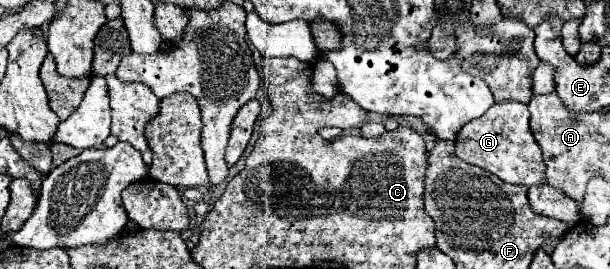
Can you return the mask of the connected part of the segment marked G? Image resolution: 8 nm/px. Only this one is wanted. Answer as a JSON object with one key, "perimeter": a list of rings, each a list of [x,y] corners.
{"perimeter":[[[519,102],[495,104],[481,118],[465,124],[457,134],[455,154],[463,162],[475,164],[509,184],[537,186],[545,182],[545,162],[529,130],[529,110]]]}

